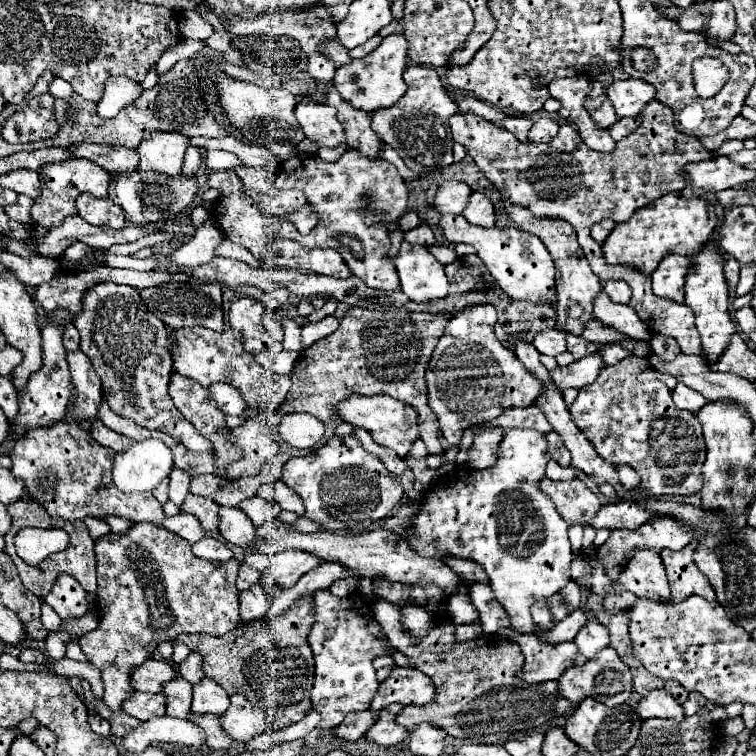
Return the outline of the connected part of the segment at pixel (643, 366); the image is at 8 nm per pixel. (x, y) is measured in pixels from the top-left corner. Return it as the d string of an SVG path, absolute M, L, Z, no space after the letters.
M630 355L602 369L592 385L580 389L570 415L602 459L630 465L640 475L640 489L650 497L694 495L702 489L700 469L706 459L702 425L694 413L674 405L672 391L658 381L646 359Z

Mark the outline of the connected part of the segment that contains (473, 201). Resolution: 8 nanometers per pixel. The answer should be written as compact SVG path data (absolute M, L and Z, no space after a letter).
M474 191L470 197L470 203L466 205L466 209L462 211L462 215L480 227L494 227L494 205L492 201L482 195L480 191Z

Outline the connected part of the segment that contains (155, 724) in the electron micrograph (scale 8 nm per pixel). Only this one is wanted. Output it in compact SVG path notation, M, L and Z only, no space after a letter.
M154 717L124 737L128 751L144 751L152 743L176 743L194 749L206 747L206 739L198 725L178 717Z

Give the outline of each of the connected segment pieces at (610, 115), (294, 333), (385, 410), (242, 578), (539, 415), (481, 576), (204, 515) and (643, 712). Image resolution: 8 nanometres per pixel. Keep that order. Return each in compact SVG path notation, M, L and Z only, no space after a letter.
M606 99L606 101L602 103L602 107L596 109L596 111L592 111L590 115L592 115L592 119L596 121L596 125L602 127L602 129L608 129L612 123L618 121L618 115L614 113L614 107L610 105L610 99Z
M282 315L280 321L282 321L282 327L284 327L283 348L301 354L304 347L300 336L300 325L294 319L288 319L286 315Z
M352 395L352 397L344 399L338 405L338 415L344 421L352 423L354 427L368 429L376 443L394 449L398 453L398 457L406 457L412 443L418 439L418 415L416 415L416 409L410 407L410 405L404 405L402 401L392 399L388 395L374 395L374 397Z
M242 563L242 565L240 565L238 579L236 579L236 587L238 587L238 591L244 591L244 589L248 589L250 585L254 585L258 579L260 579L260 573L258 573L256 569L248 567L246 563Z
M530 405L526 409L506 409L506 413L502 413L496 421L490 421L489 427L504 427L504 429L510 429L510 427L534 427L538 429L540 433L548 433L552 431L552 427L548 425L544 413Z
M446 557L446 561L444 561L452 571L456 571L460 577L462 577L462 581L466 581L466 583L474 583L474 581L478 581L478 583L488 583L490 579L486 577L486 571L482 569L482 567L478 567L478 563L476 561L464 561L464 559L460 559L460 557Z
M188 493L186 501L182 505L182 511L192 513L200 519L206 533L218 529L218 509L220 509L220 505L214 505L214 501L206 499L206 497L192 495L192 493Z
M654 689L646 697L640 699L638 715L642 719L660 717L660 719L680 723L684 719L684 709L678 701L674 701L674 697L670 697L670 693L666 693L664 689Z

